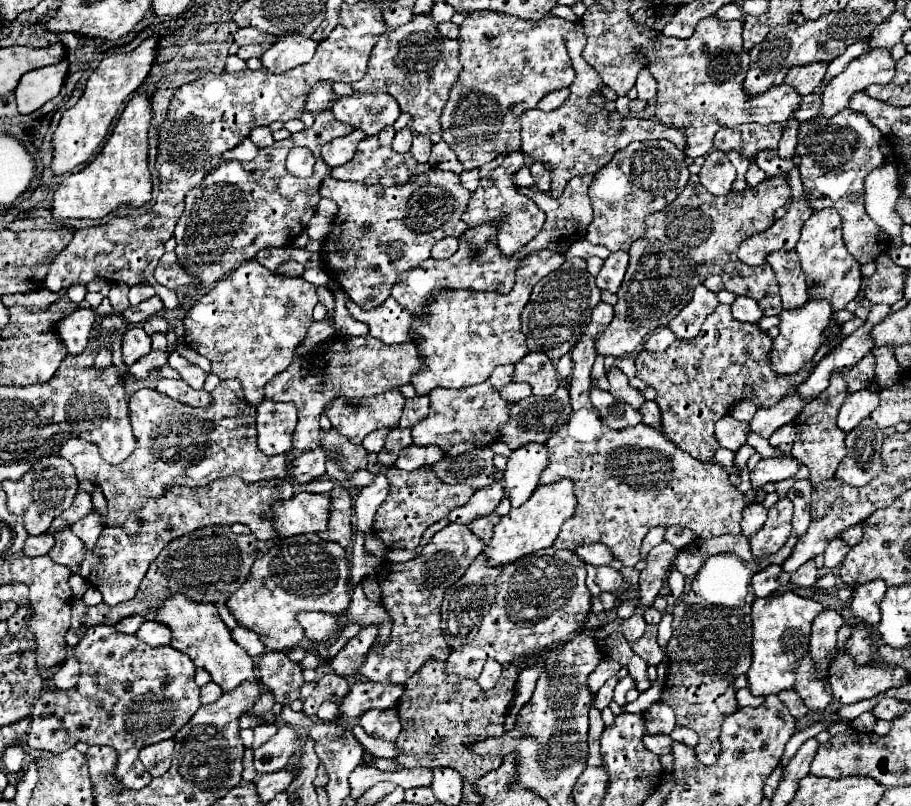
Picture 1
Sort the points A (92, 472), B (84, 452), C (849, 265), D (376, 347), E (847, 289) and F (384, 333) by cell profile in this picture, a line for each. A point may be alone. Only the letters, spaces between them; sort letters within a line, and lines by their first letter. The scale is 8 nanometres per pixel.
A B
C E
D
F

